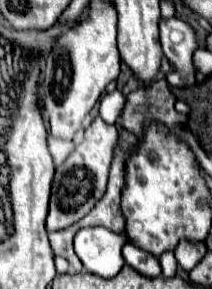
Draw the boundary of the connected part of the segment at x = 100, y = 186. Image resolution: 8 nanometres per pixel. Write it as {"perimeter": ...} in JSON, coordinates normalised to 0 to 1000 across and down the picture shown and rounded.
{"perimeter":[[[467,401],[401,450],[392,484],[354,505],[325,547],[259,588],[250,644],[241,644],[241,699],[222,740],[222,796],[269,803],[344,768],[382,761],[448,713],[458,692],[495,671],[514,574],[533,554],[533,512],[552,505],[552,443],[495,429]]]}

